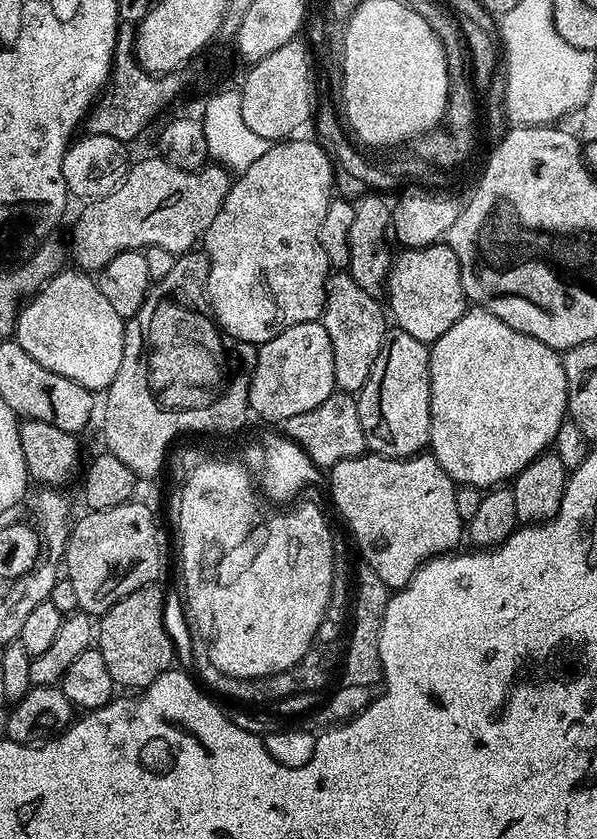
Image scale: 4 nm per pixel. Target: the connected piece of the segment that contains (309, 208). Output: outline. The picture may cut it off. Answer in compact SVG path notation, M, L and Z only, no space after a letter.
M285 138L279 142L273 143L272 148L270 150L266 150L266 154L262 154L262 158L258 158L258 162L254 162L254 166L250 166L245 170L245 172L239 173L239 175L231 181L226 198L222 202L222 210L218 210L218 218L214 218L214 222L210 222L210 226L206 230L206 234L204 235L202 241L203 251L208 254L208 279L206 281L206 295L211 315L214 317L216 323L219 324L220 331L224 333L225 337L231 338L233 341L239 343L248 343L259 346L261 344L265 344L266 342L270 342L274 338L278 338L278 334L282 334L286 330L290 330L290 326L298 326L299 324L310 322L311 320L319 321L324 315L324 287L326 286L326 282L328 281L330 275L330 265L328 263L328 259L326 258L326 250L322 246L322 242L318 242L318 229L322 227L322 218L326 218L326 206L330 206L330 202L334 198L334 163L332 164L331 158L324 153L322 145L315 144L312 140L296 139L300 138Z

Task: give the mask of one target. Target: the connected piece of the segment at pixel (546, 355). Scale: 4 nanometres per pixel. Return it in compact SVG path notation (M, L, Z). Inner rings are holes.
M469 307L442 338L438 338L430 345L428 354L430 358L430 426L432 427L432 439L430 441L431 455L436 457L437 462L450 474L457 485L469 484L481 490L487 490L503 485L511 481L534 458L538 458L544 452L549 451L550 445L558 434L559 427L568 416L568 383L566 382L566 370L561 353L557 349L538 342L538 338L530 338L502 322L494 314L490 314L485 308Z

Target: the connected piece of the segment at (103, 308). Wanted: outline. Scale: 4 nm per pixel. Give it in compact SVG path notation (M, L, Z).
M65 270L47 280L39 292L32 293L17 312L14 339L22 346L22 350L26 350L26 354L30 354L30 358L34 358L34 362L46 366L46 370L54 370L54 374L62 374L62 378L70 378L70 382L78 382L78 386L88 388L93 394L100 394L114 382L118 366L122 366L125 323L125 317L119 316L110 307L99 283L89 273Z

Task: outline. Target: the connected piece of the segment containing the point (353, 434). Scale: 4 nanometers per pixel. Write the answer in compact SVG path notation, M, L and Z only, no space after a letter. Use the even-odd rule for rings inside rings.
M334 391L326 402L306 410L306 414L294 414L294 418L282 421L282 432L297 443L321 470L331 470L346 458L365 455L362 422L358 422L356 396L350 392Z

